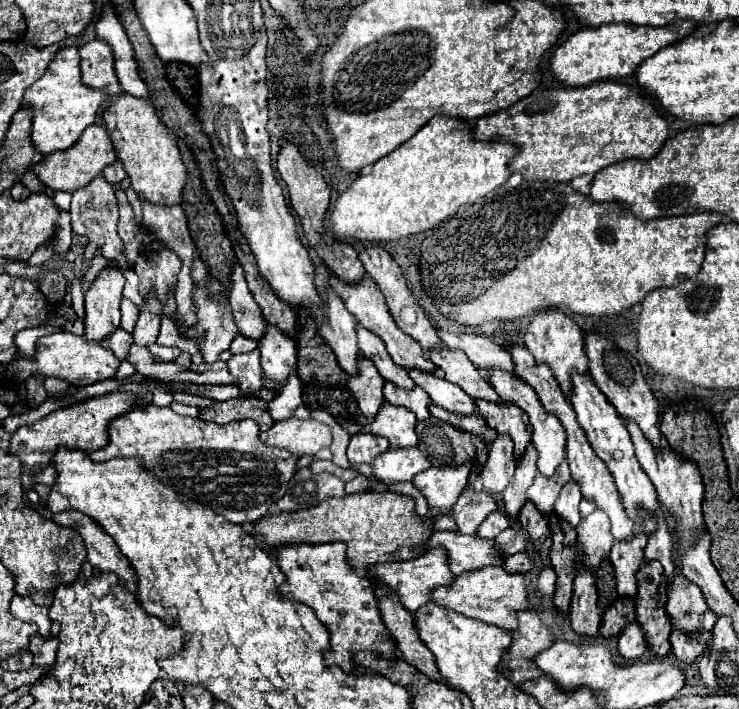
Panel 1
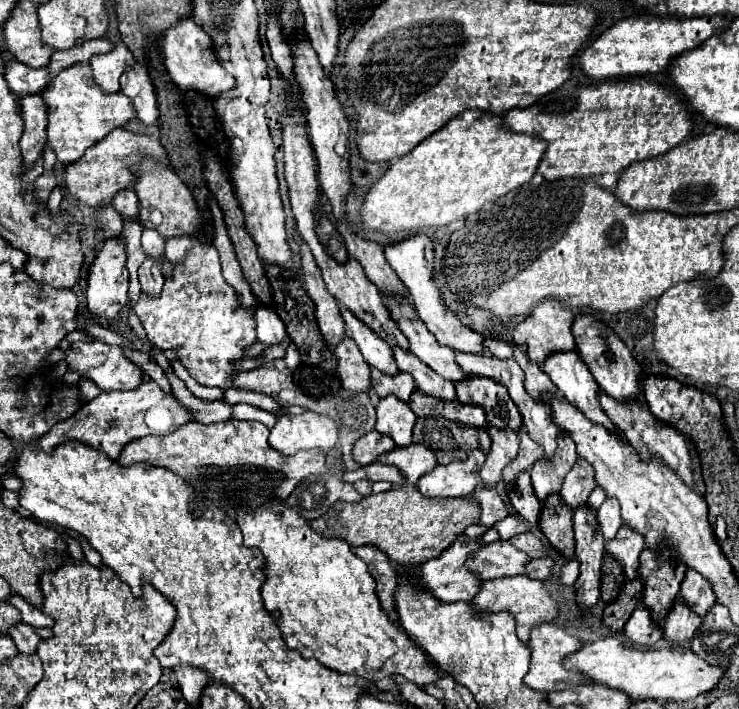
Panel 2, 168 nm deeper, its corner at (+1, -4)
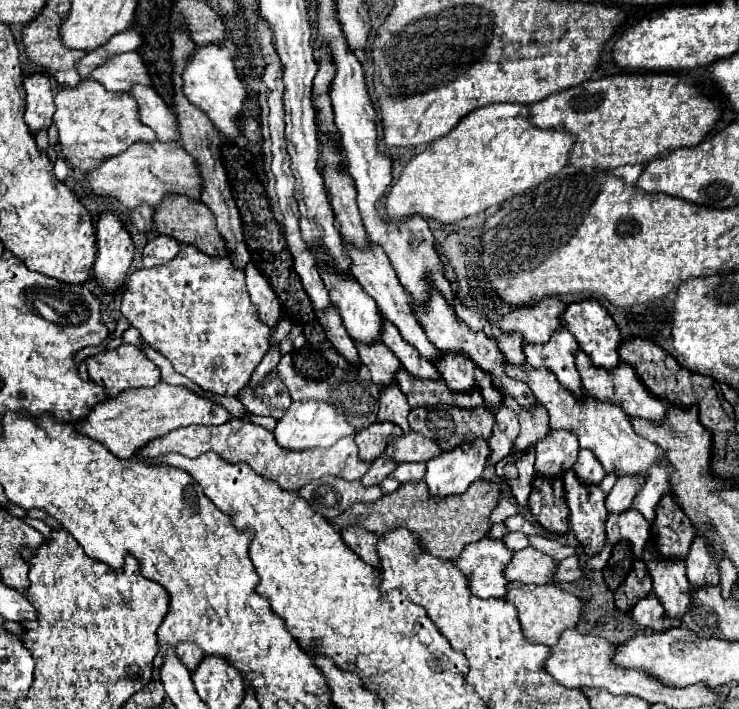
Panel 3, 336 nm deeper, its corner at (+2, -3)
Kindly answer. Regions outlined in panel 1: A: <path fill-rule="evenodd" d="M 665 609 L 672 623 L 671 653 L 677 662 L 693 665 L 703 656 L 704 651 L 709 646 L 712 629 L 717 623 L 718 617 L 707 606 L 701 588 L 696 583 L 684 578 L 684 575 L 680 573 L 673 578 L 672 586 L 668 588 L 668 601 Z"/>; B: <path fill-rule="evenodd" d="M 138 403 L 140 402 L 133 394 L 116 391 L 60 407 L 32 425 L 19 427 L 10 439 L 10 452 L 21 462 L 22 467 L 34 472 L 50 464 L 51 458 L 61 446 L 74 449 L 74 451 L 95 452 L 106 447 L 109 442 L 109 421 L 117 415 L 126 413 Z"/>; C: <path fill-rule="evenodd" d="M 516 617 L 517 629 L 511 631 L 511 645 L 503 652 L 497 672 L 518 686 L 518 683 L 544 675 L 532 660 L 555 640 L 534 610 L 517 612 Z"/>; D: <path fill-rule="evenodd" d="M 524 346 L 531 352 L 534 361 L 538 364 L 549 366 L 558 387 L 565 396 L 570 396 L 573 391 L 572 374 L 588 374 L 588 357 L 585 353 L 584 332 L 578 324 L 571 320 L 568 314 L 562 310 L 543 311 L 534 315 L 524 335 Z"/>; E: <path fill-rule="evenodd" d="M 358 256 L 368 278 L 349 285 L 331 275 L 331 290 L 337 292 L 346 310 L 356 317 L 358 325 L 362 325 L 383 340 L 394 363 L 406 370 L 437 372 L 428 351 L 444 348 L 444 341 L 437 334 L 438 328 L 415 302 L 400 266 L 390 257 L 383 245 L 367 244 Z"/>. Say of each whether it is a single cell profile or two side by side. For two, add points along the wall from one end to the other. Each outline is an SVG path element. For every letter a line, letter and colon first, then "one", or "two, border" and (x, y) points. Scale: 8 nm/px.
A: two, border (672, 626), (686, 634), (703, 630), (711, 632)
B: one
C: one
D: one
E: two, border (368, 278), (380, 290), (394, 322), (427, 351)

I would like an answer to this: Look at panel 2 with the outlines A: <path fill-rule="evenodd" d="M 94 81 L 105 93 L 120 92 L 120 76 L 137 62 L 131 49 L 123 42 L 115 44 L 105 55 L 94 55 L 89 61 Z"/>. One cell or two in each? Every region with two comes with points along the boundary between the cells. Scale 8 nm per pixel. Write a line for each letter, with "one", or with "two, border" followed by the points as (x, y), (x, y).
A: one

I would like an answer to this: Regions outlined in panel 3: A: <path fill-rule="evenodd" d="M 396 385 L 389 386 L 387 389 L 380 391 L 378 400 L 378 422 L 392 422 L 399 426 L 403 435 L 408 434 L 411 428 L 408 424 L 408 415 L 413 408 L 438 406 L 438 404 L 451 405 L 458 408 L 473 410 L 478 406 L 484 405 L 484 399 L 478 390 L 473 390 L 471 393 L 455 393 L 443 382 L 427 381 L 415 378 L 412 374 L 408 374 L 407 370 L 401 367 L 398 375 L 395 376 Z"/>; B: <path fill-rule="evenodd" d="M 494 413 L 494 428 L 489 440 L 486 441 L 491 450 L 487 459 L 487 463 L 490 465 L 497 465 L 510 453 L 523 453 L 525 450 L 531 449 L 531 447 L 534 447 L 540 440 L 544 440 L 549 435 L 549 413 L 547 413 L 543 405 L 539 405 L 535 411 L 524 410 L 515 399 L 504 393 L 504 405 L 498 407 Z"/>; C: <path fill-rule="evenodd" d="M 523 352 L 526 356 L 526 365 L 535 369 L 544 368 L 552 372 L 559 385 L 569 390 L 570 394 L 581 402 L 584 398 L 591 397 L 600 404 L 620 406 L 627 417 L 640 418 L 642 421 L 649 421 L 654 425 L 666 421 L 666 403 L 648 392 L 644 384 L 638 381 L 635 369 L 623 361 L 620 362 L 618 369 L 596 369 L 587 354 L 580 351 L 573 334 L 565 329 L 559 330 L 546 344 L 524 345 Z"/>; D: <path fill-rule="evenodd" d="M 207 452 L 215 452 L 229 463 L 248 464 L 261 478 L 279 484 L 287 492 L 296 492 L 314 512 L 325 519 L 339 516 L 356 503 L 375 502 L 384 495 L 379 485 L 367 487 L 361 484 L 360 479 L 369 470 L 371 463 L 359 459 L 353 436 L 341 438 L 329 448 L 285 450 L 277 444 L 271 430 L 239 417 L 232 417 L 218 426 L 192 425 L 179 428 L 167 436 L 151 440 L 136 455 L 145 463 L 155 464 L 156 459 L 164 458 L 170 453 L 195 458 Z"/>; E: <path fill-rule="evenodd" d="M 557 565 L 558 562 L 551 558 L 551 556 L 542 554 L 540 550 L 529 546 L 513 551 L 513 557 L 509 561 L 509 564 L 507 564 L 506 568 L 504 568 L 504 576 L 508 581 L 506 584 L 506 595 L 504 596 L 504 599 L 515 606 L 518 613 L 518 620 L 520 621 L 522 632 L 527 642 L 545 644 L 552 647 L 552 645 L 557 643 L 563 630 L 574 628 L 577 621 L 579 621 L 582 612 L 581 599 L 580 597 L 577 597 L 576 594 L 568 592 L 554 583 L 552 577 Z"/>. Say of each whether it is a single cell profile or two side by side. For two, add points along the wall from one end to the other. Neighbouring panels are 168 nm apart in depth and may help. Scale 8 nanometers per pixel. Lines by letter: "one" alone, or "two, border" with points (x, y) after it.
A: two, border (396, 384), (405, 396), (411, 409)
B: two, border (503, 405), (507, 406), (514, 413), (519, 424), (519, 432), (514, 439), (512, 452)
C: two, border (579, 350), (575, 356), (575, 365), (586, 396)
D: two, border (359, 481), (345, 479), (337, 475), (322, 475), (305, 483), (297, 492)
E: two, border (508, 581), (531, 583), (553, 583)

